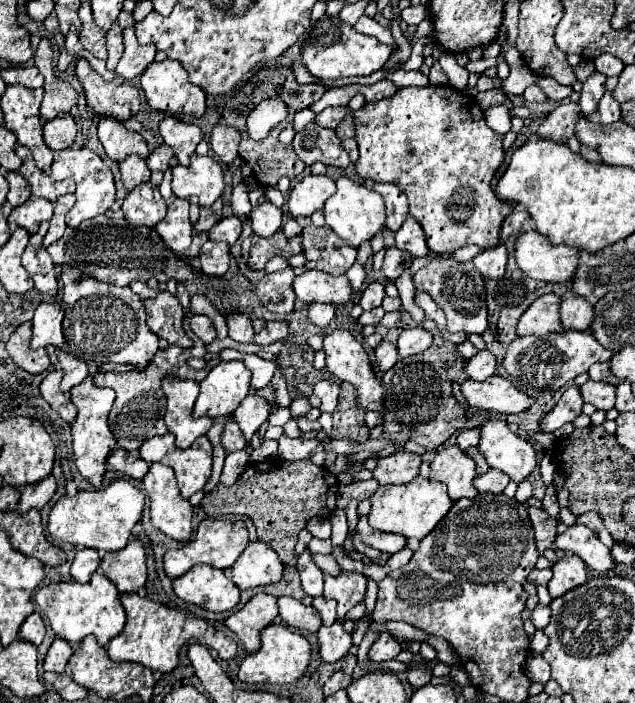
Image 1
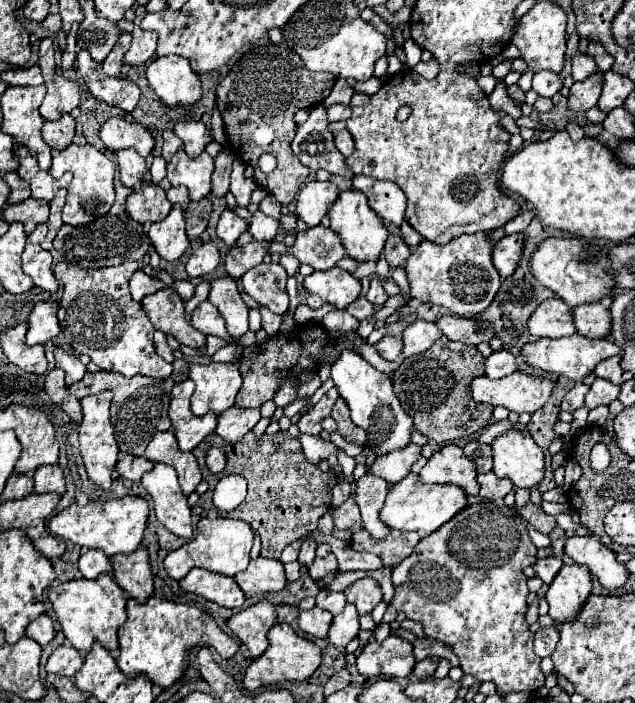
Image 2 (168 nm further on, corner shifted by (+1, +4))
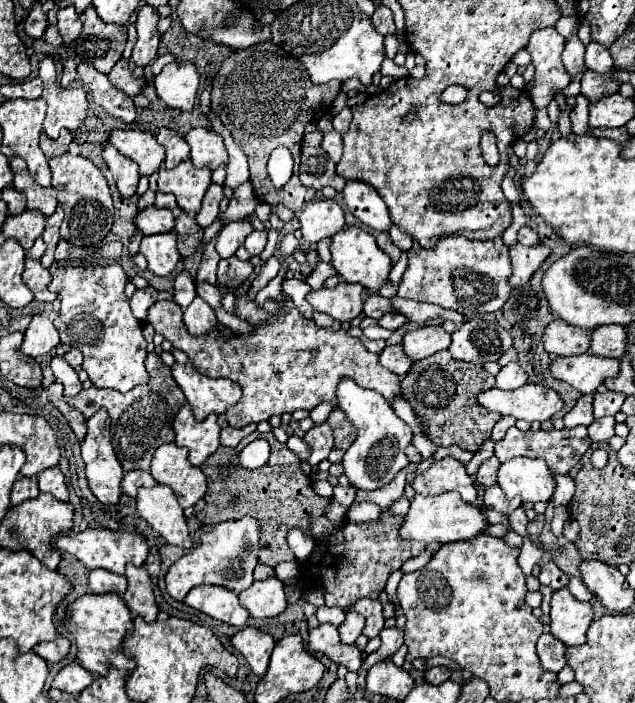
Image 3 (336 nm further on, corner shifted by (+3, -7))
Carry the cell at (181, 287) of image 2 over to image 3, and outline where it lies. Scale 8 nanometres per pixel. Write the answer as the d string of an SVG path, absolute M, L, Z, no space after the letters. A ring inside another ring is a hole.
M146 287L146 289L136 289L136 293L130 297L130 307L136 319L144 321L146 319L146 311L152 303L160 300L173 300L174 295L166 291L158 291L154 287Z

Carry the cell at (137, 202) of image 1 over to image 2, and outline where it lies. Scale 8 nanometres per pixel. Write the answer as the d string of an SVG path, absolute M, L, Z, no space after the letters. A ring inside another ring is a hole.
M142 182L142 186L128 196L126 210L132 220L146 224L146 222L160 222L168 216L172 210L172 204L166 198L166 192L152 184L152 182Z

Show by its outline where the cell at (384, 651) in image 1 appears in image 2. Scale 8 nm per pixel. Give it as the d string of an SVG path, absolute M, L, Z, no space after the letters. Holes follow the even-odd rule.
M388 636L386 640L370 642L362 648L356 660L356 668L362 676L390 676L406 678L412 674L416 660L412 656L412 644L398 636Z

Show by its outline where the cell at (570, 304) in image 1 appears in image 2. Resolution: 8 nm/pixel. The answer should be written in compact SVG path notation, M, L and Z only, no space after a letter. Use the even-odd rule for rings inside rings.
M584 304L584 308L574 308L574 324L578 334L586 338L608 338L612 328L610 310L602 304Z

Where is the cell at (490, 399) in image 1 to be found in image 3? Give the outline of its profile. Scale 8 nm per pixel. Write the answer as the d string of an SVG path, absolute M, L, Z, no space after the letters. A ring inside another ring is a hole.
M526 383L514 391L502 391L494 387L490 391L480 393L478 403L500 415L512 415L528 423L548 421L554 413L562 409L560 395L554 389L538 383Z

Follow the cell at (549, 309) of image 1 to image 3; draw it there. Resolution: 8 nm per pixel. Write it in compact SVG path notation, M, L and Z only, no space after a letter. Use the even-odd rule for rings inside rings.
M554 319L542 335L542 343L552 355L580 355L590 347L590 331L572 327L562 319Z

